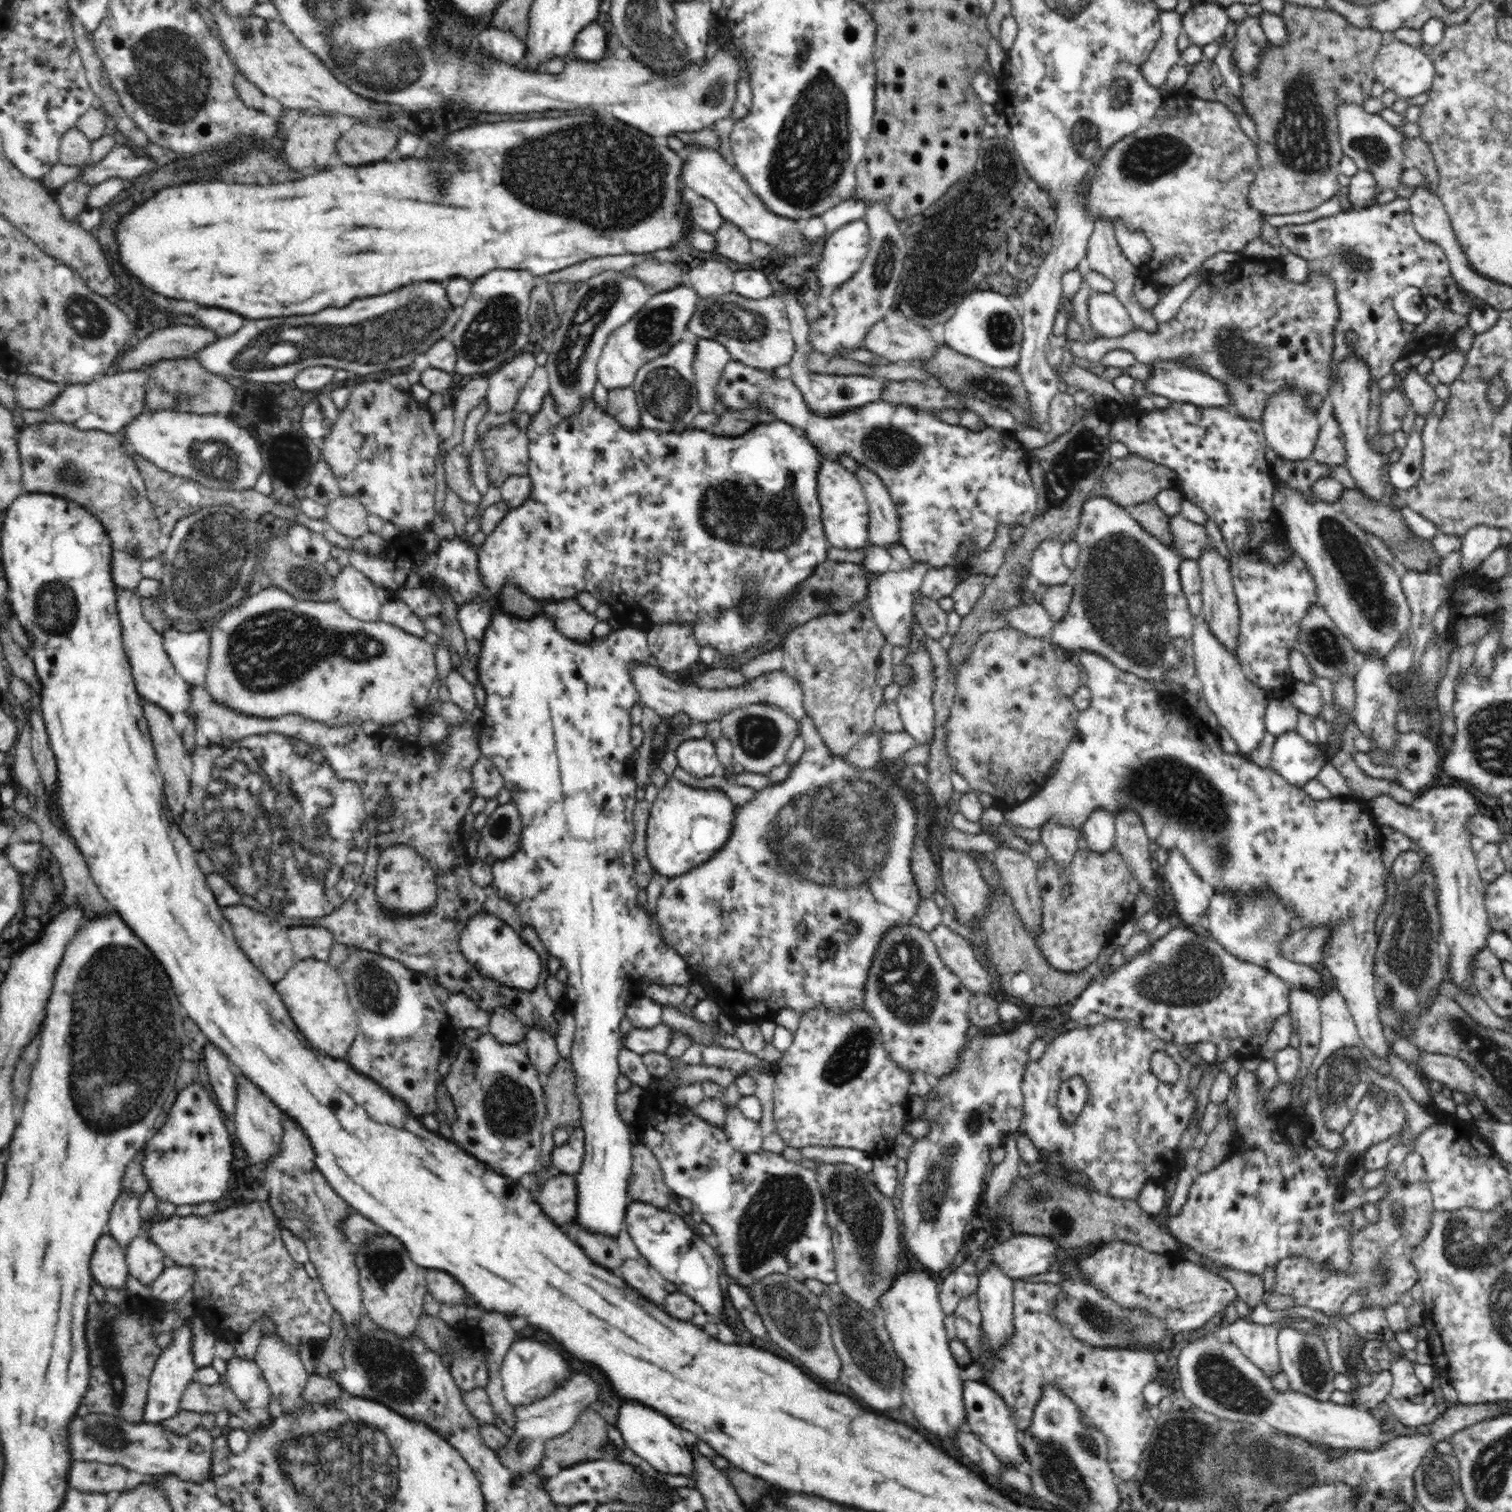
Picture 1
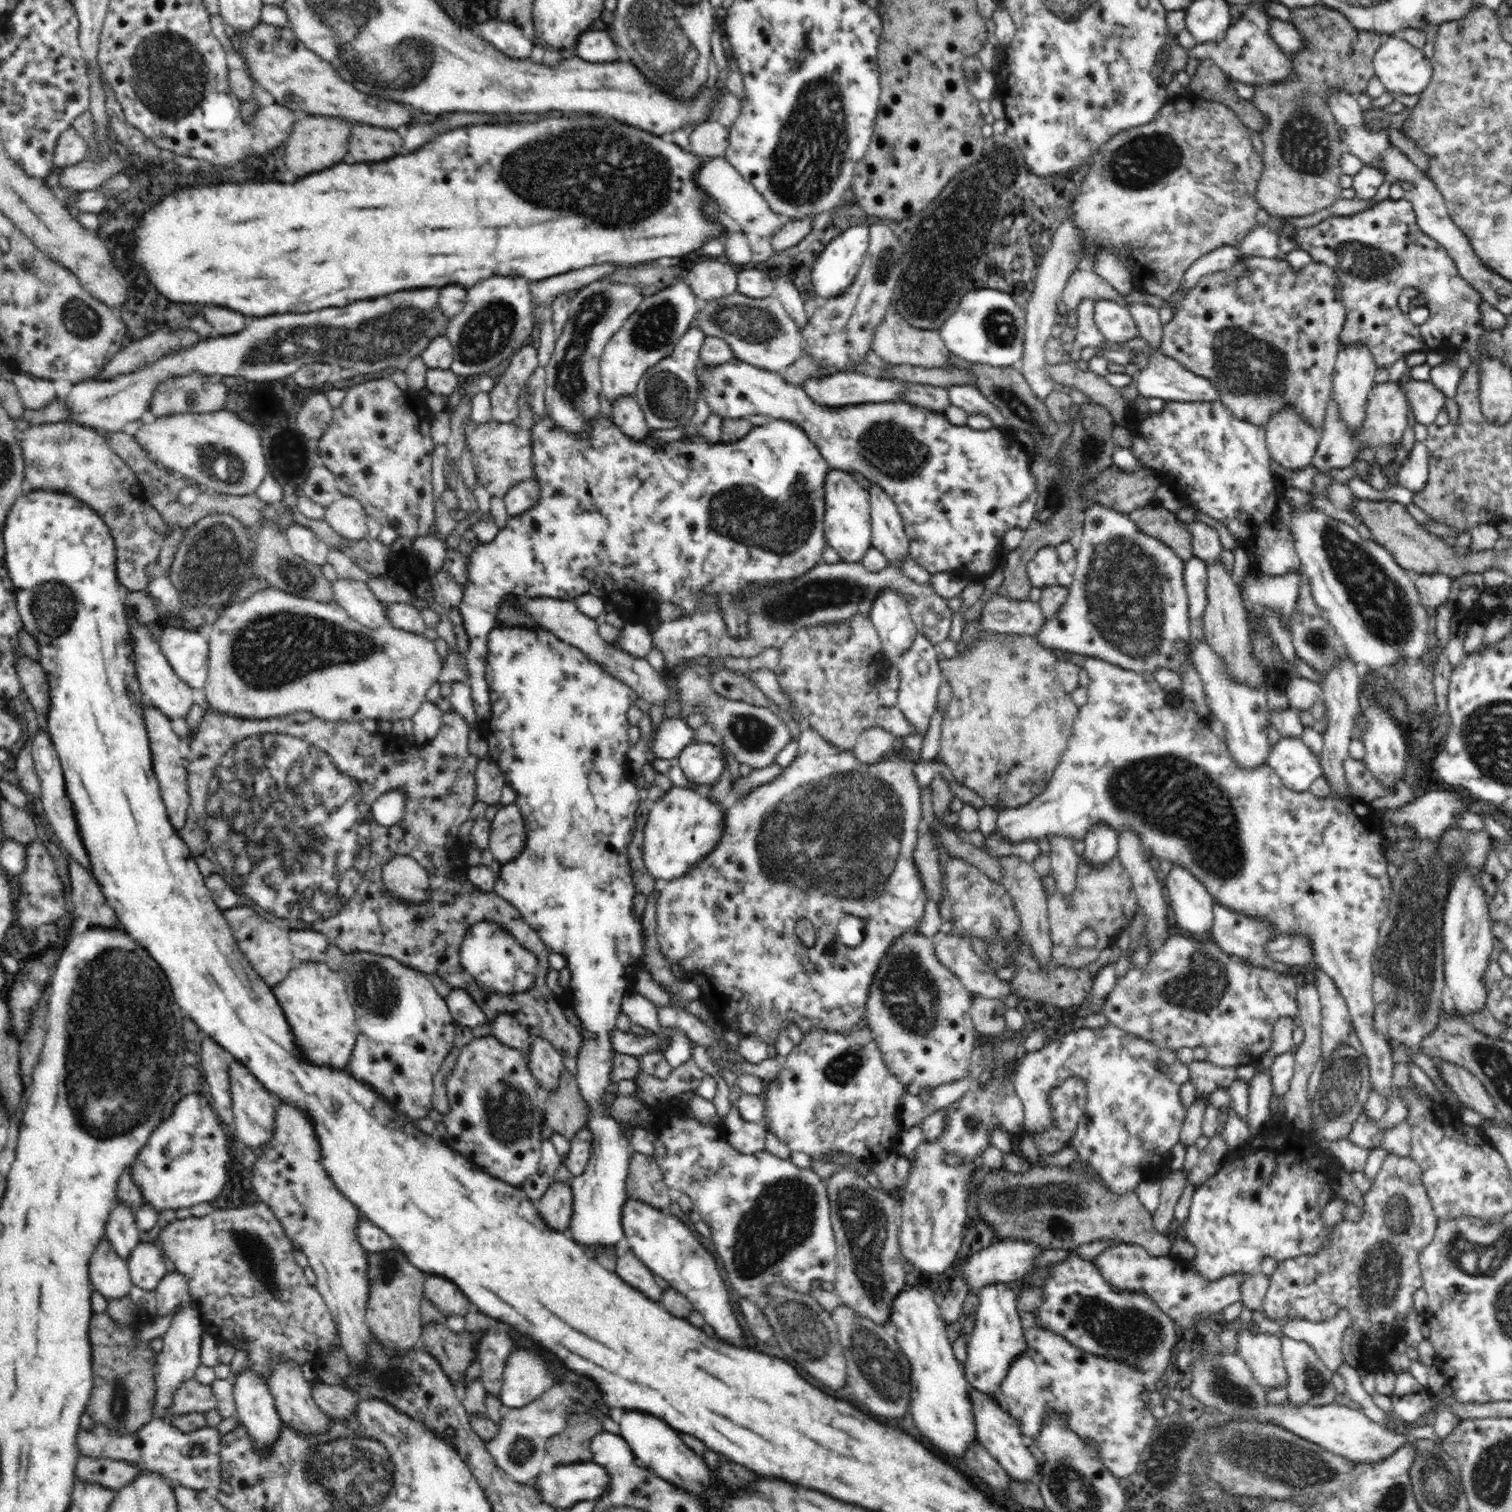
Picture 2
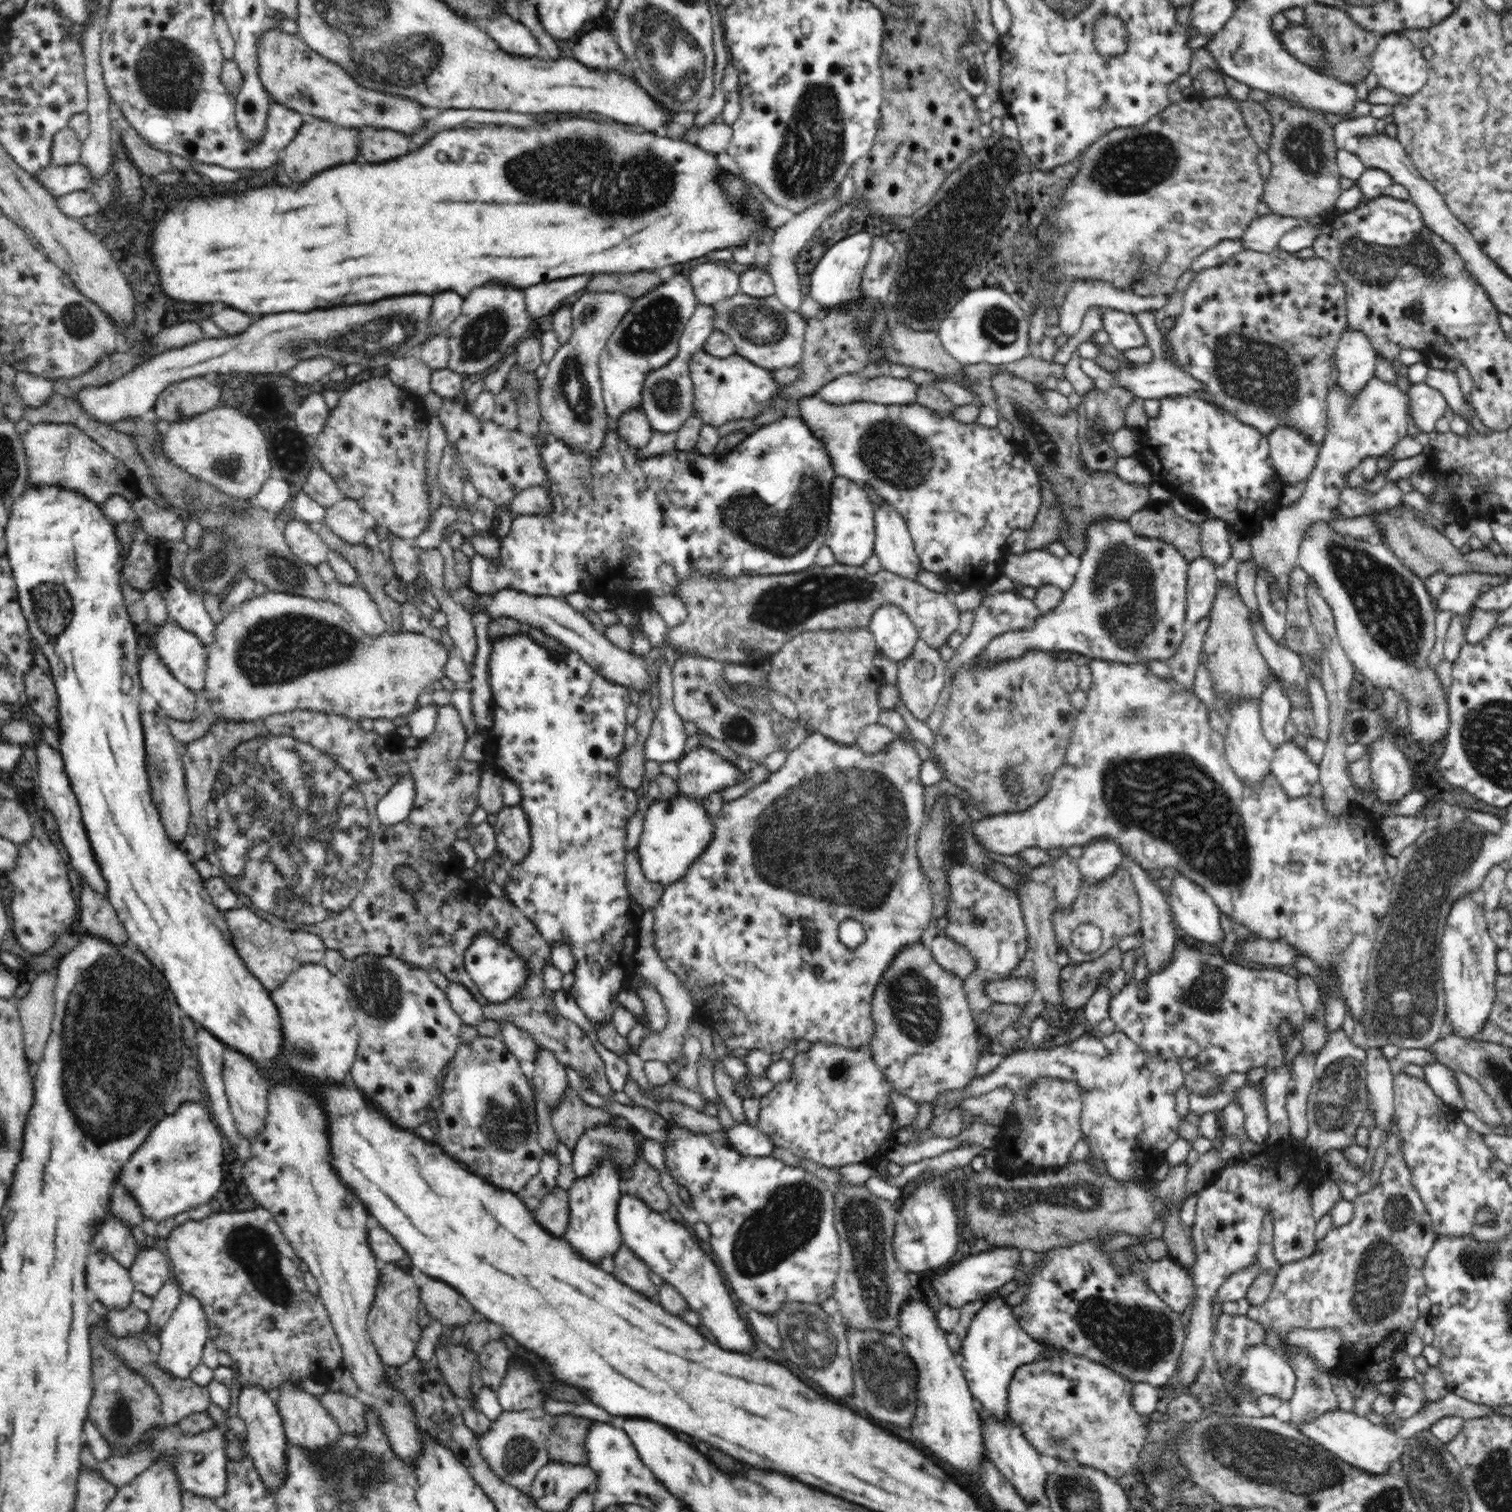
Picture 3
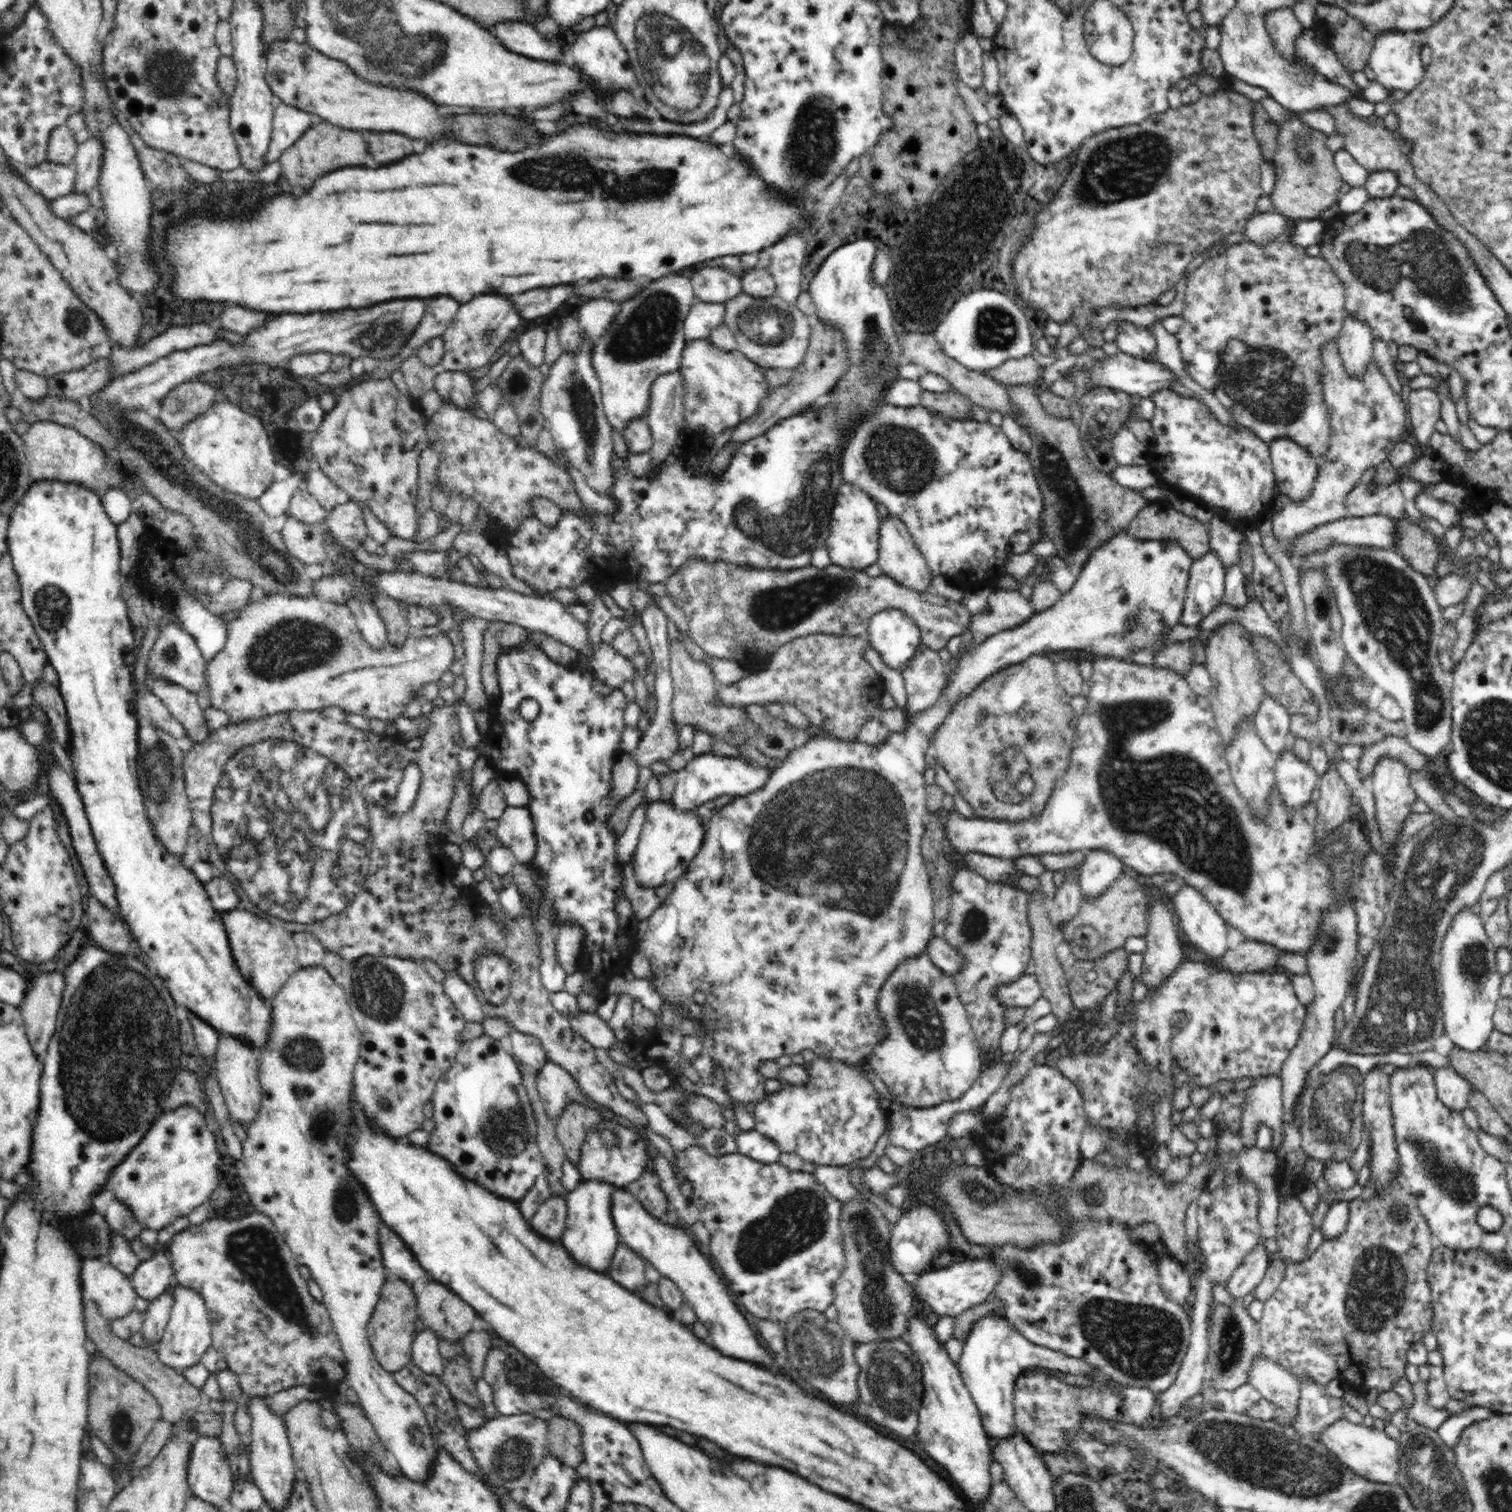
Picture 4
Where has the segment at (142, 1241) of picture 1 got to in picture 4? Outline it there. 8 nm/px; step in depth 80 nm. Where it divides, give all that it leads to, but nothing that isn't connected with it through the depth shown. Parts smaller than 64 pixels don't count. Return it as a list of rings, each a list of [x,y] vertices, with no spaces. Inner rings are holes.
[[[157,1250],[149,1260],[139,1262],[130,1279],[137,1296],[151,1302],[174,1286],[173,1277],[169,1256]]]

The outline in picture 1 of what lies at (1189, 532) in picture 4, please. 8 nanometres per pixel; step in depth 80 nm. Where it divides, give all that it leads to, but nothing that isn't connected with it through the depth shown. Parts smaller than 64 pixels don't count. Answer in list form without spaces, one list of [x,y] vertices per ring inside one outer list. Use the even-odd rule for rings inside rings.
[[[1154,500],[1142,502],[1127,508],[1130,516],[1137,520],[1144,531],[1160,540],[1166,547],[1172,548],[1173,535],[1170,529],[1170,517],[1166,515]]]

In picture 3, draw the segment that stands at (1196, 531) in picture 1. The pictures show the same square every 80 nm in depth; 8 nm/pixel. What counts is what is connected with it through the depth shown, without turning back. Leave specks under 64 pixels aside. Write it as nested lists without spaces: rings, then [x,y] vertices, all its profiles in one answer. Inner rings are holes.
[[[1205,520],[1201,523],[1202,555],[1214,565],[1223,565],[1232,556],[1230,536],[1234,534],[1228,524],[1220,520]]]

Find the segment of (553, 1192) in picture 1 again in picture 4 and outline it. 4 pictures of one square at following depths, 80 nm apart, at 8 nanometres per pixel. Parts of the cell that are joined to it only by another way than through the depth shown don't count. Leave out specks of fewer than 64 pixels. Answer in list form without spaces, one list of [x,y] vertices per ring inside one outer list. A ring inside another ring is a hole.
[[[552,1194],[537,1209],[529,1225],[544,1238],[559,1241],[565,1229],[567,1217],[566,1199]]]

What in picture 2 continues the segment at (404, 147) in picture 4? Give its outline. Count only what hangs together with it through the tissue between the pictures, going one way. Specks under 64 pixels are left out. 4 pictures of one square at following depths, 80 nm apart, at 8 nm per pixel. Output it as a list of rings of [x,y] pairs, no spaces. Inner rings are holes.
[[[352,126],[350,152],[352,162],[378,162],[402,152],[402,138],[394,130],[374,126]]]

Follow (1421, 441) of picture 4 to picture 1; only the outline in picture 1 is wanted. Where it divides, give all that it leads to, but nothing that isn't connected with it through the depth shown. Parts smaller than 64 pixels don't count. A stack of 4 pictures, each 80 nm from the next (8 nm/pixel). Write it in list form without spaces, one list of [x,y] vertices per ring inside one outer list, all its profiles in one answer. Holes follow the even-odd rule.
[[[1410,366],[1404,379],[1398,380],[1402,392],[1410,399],[1411,407],[1416,414],[1428,418],[1438,399],[1434,384],[1426,381],[1417,373],[1415,366]]]

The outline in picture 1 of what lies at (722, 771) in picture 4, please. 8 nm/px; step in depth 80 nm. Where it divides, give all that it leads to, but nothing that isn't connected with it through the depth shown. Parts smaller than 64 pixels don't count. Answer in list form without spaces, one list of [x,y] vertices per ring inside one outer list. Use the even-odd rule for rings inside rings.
[[[692,738],[684,740],[675,750],[680,768],[697,778],[712,776],[721,770],[715,744],[710,738]]]

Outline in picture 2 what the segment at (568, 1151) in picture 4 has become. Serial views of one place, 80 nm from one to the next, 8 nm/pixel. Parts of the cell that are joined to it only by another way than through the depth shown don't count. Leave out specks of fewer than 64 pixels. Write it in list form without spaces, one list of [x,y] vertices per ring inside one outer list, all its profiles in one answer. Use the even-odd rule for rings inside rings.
[[[564,1068],[560,1072],[558,1088],[548,1094],[544,1113],[546,1123],[558,1134],[572,1140],[590,1120],[590,1107],[580,1095],[575,1077]]]

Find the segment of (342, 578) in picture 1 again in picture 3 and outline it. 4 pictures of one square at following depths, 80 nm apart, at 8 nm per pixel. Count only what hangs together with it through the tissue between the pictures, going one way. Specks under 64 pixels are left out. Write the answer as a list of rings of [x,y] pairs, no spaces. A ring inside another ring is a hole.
[[[341,583],[338,598],[339,604],[368,636],[382,636],[387,630],[386,619],[380,616],[376,603],[358,584]]]

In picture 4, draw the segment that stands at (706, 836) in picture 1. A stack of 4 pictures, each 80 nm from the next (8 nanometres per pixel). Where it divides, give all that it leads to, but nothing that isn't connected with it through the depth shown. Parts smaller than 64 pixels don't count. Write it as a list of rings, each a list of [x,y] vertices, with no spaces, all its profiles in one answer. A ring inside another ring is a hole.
[[[653,801],[645,810],[645,821],[633,852],[631,863],[640,887],[657,888],[675,883],[688,870],[690,861],[698,854],[705,839],[705,825],[696,810],[674,810],[669,801]]]

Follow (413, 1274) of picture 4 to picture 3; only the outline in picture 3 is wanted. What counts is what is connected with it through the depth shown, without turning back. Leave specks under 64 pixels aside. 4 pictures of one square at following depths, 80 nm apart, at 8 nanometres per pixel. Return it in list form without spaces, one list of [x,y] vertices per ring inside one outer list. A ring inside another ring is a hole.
[[[374,1217],[368,1218],[368,1232],[366,1232],[366,1242],[370,1249],[374,1251],[378,1264],[395,1264],[399,1268],[413,1269],[406,1251],[398,1244],[398,1241],[390,1232],[380,1226]]]

